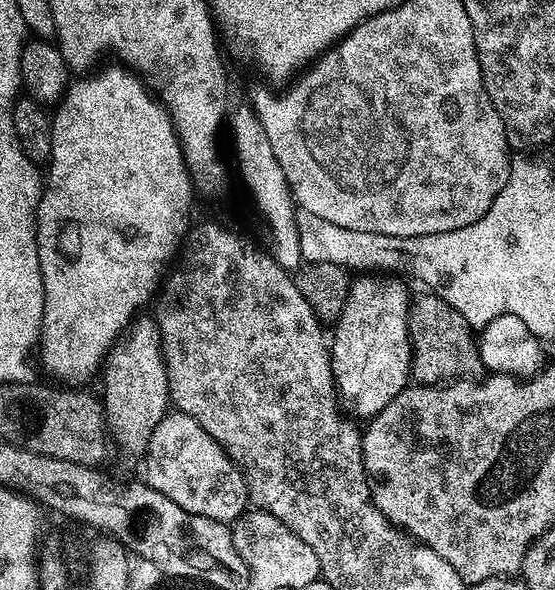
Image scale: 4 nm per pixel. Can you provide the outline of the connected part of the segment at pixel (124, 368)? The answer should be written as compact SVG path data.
M138 316L129 324L129 329L117 339L117 343L109 349L109 355L105 358L103 375L105 374L105 394L103 393L103 405L105 408L105 421L109 427L112 441L129 458L140 459L148 448L155 426L163 420L165 414L171 410L169 401L169 381L167 380L167 368L165 357L161 347L161 329L157 327L156 317Z

